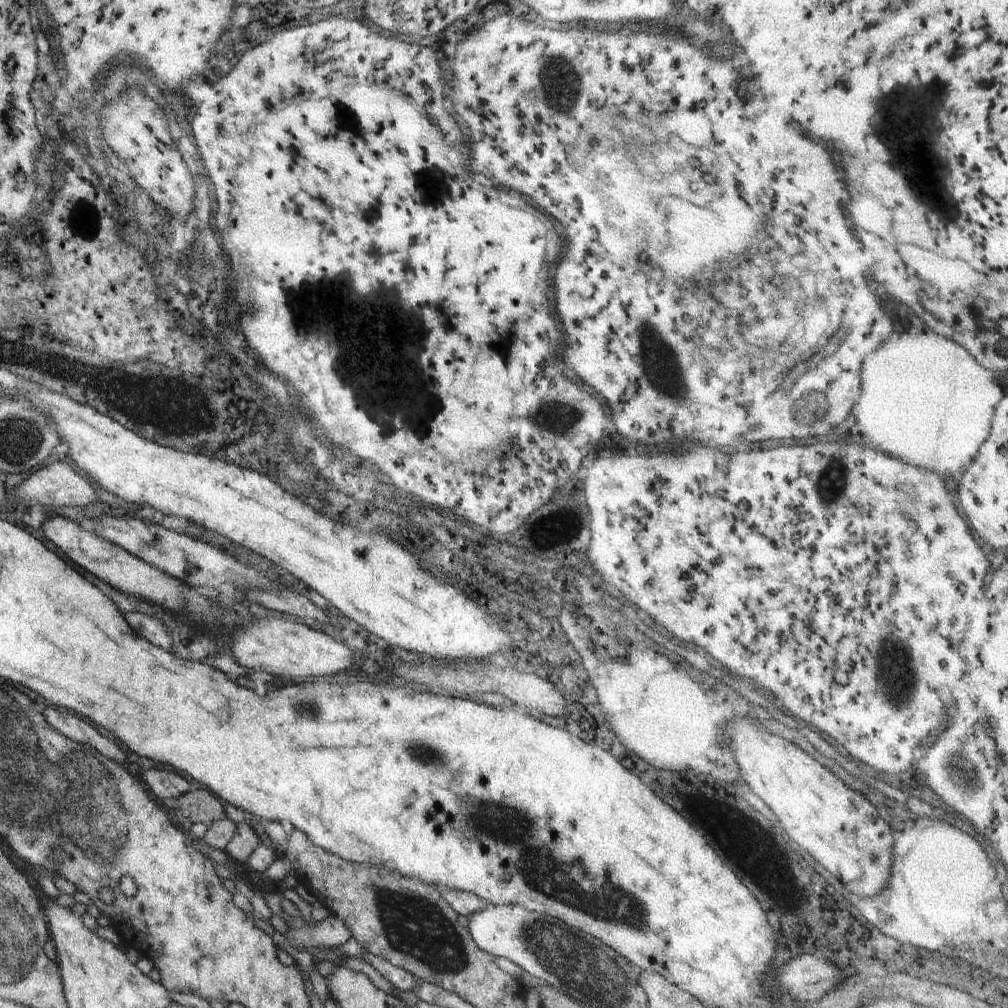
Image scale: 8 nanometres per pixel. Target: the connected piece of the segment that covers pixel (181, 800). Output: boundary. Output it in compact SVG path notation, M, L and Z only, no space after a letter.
M206 790L188 792L170 800L166 806L170 815L173 817L175 814L181 822L188 818L193 824L201 822L210 826L213 822L227 818L221 800Z

